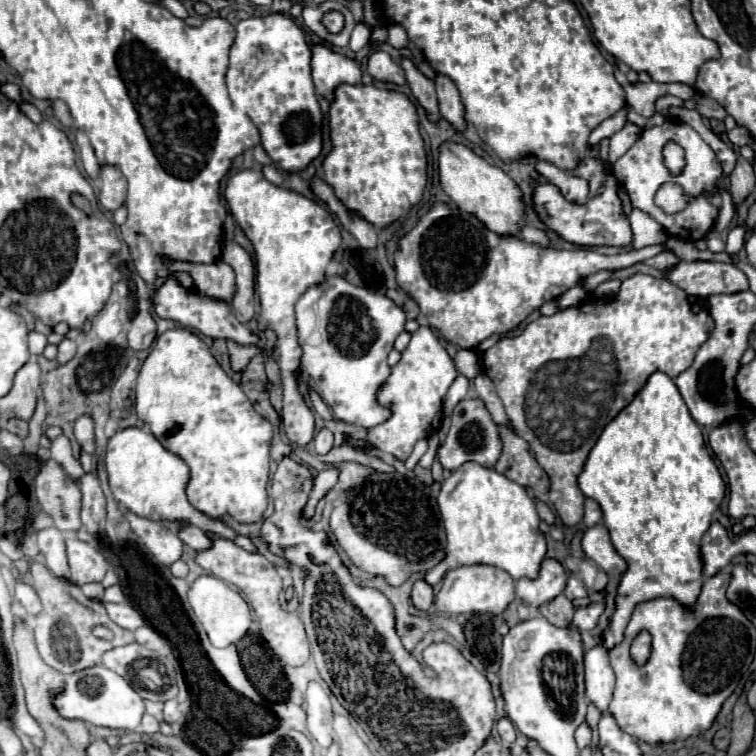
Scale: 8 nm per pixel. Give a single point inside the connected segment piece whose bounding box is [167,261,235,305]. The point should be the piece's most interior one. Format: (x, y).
(217, 281)

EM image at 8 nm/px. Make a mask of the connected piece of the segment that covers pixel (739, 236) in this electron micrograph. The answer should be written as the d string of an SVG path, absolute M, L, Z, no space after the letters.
M737 225L729 231L729 239L727 239L727 247L725 251L727 253L733 253L733 251L739 251L743 247L743 241L745 241L745 231L747 231L747 225Z

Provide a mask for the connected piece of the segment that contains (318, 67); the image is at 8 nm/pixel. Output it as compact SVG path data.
M323 43L311 45L311 71L317 93L329 101L333 99L333 89L337 85L357 85L362 78L361 67L355 59L349 59Z

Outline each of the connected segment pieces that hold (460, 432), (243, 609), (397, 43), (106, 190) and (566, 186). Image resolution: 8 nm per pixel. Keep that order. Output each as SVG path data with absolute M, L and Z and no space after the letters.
M463 399L451 413L451 429L445 437L447 441L437 449L437 459L443 465L443 469L457 469L467 461L475 461L483 467L493 467L499 461L499 455L503 451L503 441L499 439L499 427L491 419L491 413L487 407L483 407L481 399Z
M201 575L199 579L195 579L189 589L189 603L215 647L229 647L237 643L251 627L253 617L245 599L233 587L213 575Z
M391 25L389 27L389 39L387 39L387 43L391 47L395 47L395 49L407 47L407 33L405 33L405 29L401 25Z
M103 167L101 169L101 193L99 193L99 201L107 211L115 211L125 203L125 195L127 195L127 179L123 177L123 173L117 167Z
M537 161L535 163L535 171L539 175L543 175L549 183L557 185L563 193L565 199L569 201L575 201L575 203L585 203L589 199L589 187L587 187L587 181L575 177L575 175L569 175L567 171L555 167L553 163L549 161Z

